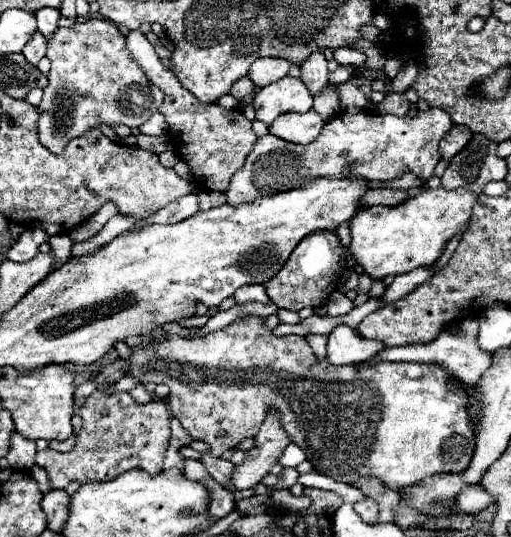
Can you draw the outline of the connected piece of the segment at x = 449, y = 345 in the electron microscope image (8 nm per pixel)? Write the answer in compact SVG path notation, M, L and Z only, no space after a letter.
M467 317L459 323L459 331L451 333L451 331L443 331L435 341L425 343L425 345L405 345L405 347L389 347L383 349L381 353L373 355L369 361L365 361L367 365L377 365L381 361L415 361L415 363L437 363L441 367L445 367L449 373L455 375L455 379L467 383L467 385L475 385L485 371L489 369L489 365L493 363L493 353L483 351L477 345L477 317Z

